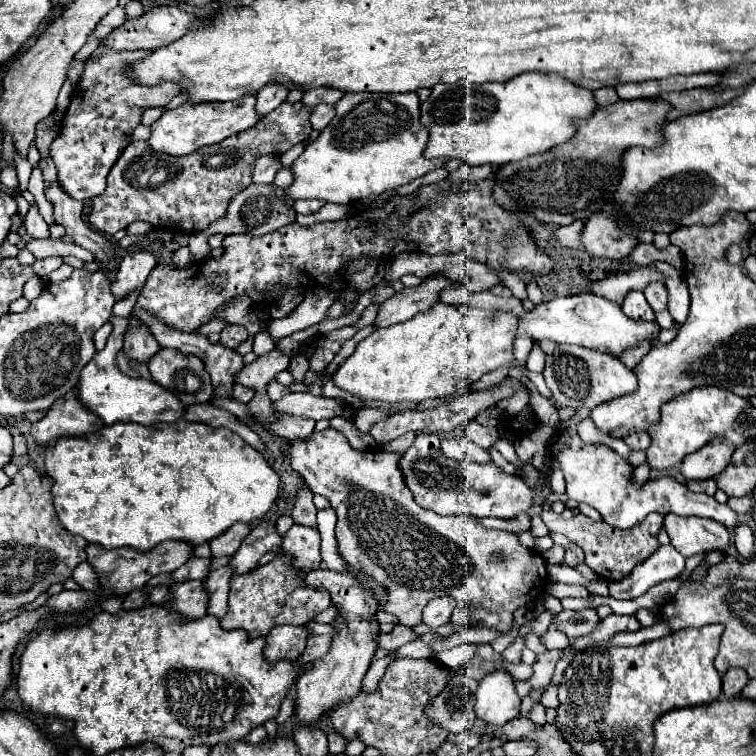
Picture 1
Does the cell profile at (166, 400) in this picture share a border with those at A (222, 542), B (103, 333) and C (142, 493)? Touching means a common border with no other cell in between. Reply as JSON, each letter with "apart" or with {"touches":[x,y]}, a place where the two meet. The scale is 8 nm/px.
{"A":"apart","B":{"touches":[108,336]},"C":{"touches":[144,424]}}

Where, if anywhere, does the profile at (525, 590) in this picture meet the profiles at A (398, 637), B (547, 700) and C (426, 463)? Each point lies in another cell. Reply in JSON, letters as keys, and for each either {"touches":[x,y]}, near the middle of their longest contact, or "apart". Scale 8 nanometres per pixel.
{"A":{"touches":[405,625]},"B":"apart","C":{"touches":[423,506]}}

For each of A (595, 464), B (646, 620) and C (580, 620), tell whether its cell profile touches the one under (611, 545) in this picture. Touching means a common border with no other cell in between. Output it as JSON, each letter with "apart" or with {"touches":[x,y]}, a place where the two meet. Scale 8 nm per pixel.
{"A":{"touches":[635,524]},"B":"apart","C":"apart"}

